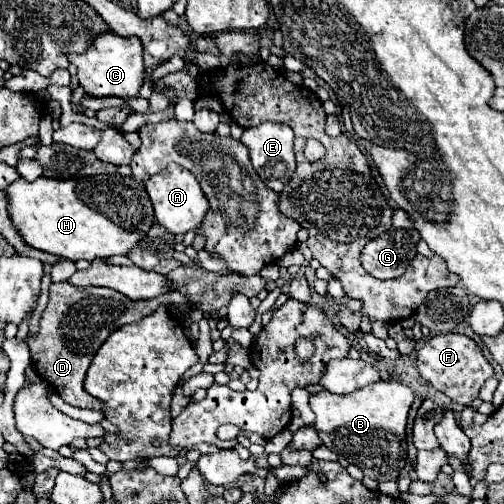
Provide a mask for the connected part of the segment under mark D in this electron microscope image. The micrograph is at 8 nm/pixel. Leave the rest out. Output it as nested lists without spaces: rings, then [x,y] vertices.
[[[68,281],[50,285],[50,303],[44,309],[38,325],[38,333],[26,337],[26,343],[32,353],[32,365],[36,373],[70,405],[80,409],[104,409],[102,401],[86,395],[84,377],[86,371],[106,341],[106,337],[122,325],[140,321],[146,315],[154,313],[160,305],[176,305],[182,309],[190,309],[186,297],[178,291],[166,293],[162,297],[154,297],[150,301],[130,301],[126,295],[108,289],[108,287],[74,287]]]

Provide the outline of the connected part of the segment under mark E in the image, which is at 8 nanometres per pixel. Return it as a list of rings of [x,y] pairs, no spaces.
[[[262,123],[258,127],[246,129],[240,141],[248,147],[252,167],[256,169],[260,179],[266,183],[266,187],[280,193],[284,189],[286,181],[290,181],[290,177],[294,175],[294,169],[296,169],[294,131],[288,125],[282,125],[282,123]]]

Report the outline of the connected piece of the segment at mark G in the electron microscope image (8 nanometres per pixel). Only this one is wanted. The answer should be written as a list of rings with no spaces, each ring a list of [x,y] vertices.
[[[396,209],[394,211],[394,219],[392,219],[392,229],[388,229],[386,233],[382,233],[380,237],[372,239],[364,249],[362,249],[362,267],[376,279],[398,279],[410,265],[410,261],[416,257],[416,245],[420,241],[420,233],[418,229],[414,229],[410,217],[406,215],[406,211]]]

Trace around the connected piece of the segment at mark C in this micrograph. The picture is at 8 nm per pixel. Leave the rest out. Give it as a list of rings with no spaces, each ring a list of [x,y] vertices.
[[[106,33],[100,35],[98,41],[92,43],[92,47],[82,53],[70,53],[70,63],[76,65],[78,69],[78,79],[80,79],[80,87],[86,91],[86,95],[90,97],[138,97],[140,87],[144,83],[144,75],[146,75],[146,67],[144,67],[144,59],[142,59],[142,43],[138,37],[118,37],[114,33]]]

